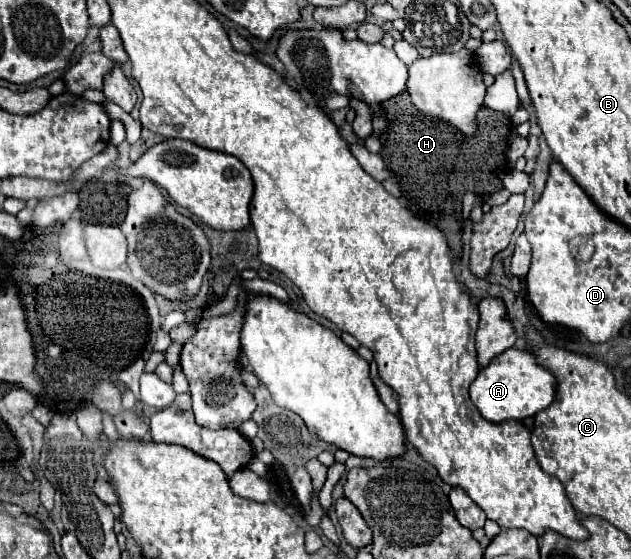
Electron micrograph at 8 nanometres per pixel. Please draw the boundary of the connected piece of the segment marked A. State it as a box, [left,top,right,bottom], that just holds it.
[470,347,554,423]

